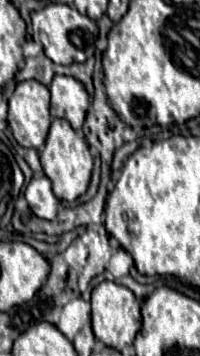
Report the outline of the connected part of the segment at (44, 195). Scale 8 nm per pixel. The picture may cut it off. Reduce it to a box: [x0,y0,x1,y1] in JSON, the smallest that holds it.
[24,177,60,221]

